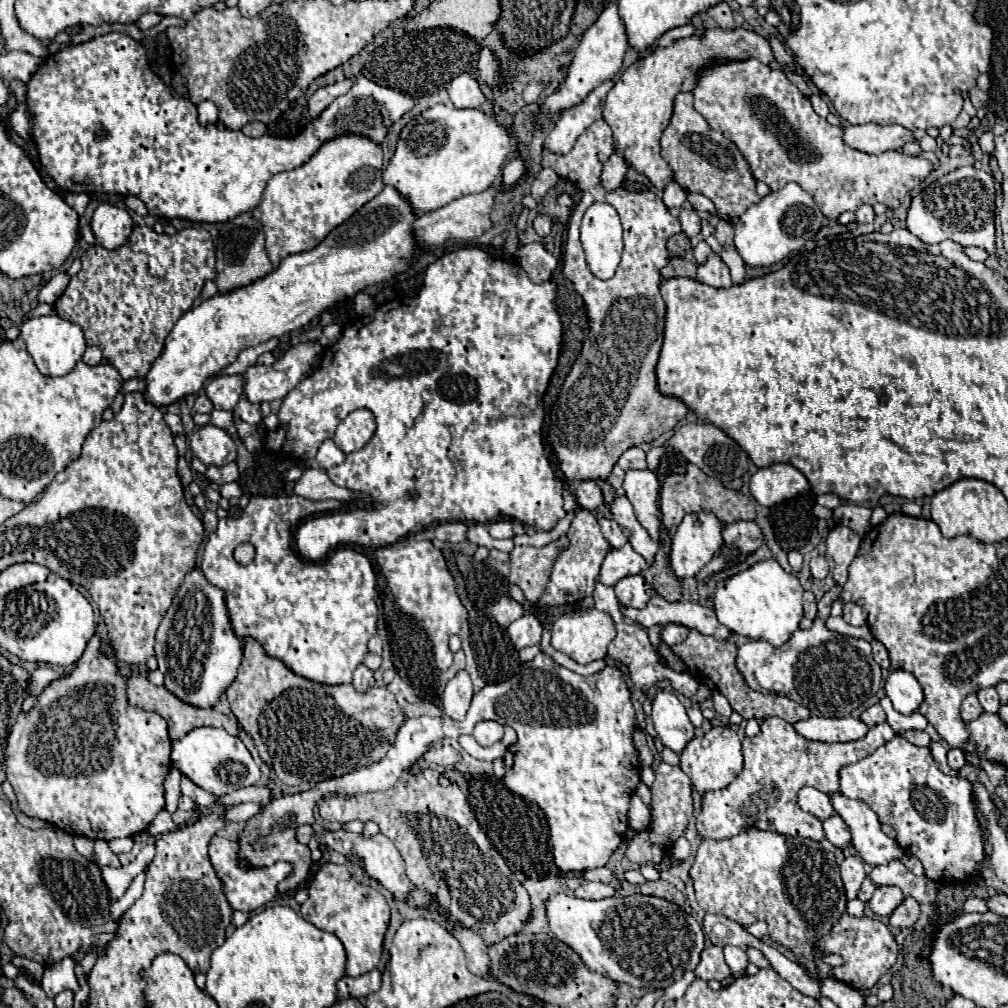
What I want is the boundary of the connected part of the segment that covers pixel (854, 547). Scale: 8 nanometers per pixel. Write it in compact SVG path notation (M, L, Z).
M836 525L828 537L826 537L826 549L828 549L828 555L834 559L834 581L838 585L844 585L846 583L846 577L848 577L848 567L852 563L852 559L856 557L860 545L862 545L862 535L856 533L854 529L850 527L844 527L844 525Z

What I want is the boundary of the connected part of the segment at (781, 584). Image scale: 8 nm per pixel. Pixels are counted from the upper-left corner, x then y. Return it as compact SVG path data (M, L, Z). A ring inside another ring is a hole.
M762 559L752 567L716 583L712 605L718 621L730 631L748 639L764 639L782 645L792 637L802 621L802 585L796 575L786 573L774 559Z

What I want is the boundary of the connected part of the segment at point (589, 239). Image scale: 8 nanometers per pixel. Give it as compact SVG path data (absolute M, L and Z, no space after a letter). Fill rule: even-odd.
M606 201L592 203L582 217L580 233L592 275L602 280L612 278L622 249L622 225L616 209Z

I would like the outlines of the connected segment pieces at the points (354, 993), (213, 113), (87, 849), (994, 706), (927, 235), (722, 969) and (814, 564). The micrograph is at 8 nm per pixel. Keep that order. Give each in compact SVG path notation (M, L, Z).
M372 969L370 973L364 973L360 977L342 977L338 981L338 995L340 999L366 997L380 989L380 979L382 979L382 973L378 969Z
M204 101L198 105L198 121L202 125L218 123L218 107L212 101Z
M74 837L74 845L78 849L80 855L84 855L86 859L94 861L96 863L96 857L94 857L94 843L88 839L88 837Z
M988 687L988 689L980 689L978 693L978 699L980 699L980 705L984 707L986 713L998 713L998 707L1000 707L1000 699L998 699L998 693L994 687Z
M960 167L930 187L920 191L908 209L906 229L928 245L942 243L946 239L960 243L962 247L980 247L988 255L996 255L994 233L994 181L992 175L974 167Z
M708 945L708 947L702 951L700 963L698 963L698 967L696 967L696 977L704 979L704 981L710 981L710 979L724 981L726 977L734 977L732 969L730 969L728 963L724 961L722 947L718 947L718 945Z
M817 556L810 561L811 575L817 579L824 579L829 573L829 565L825 557Z

